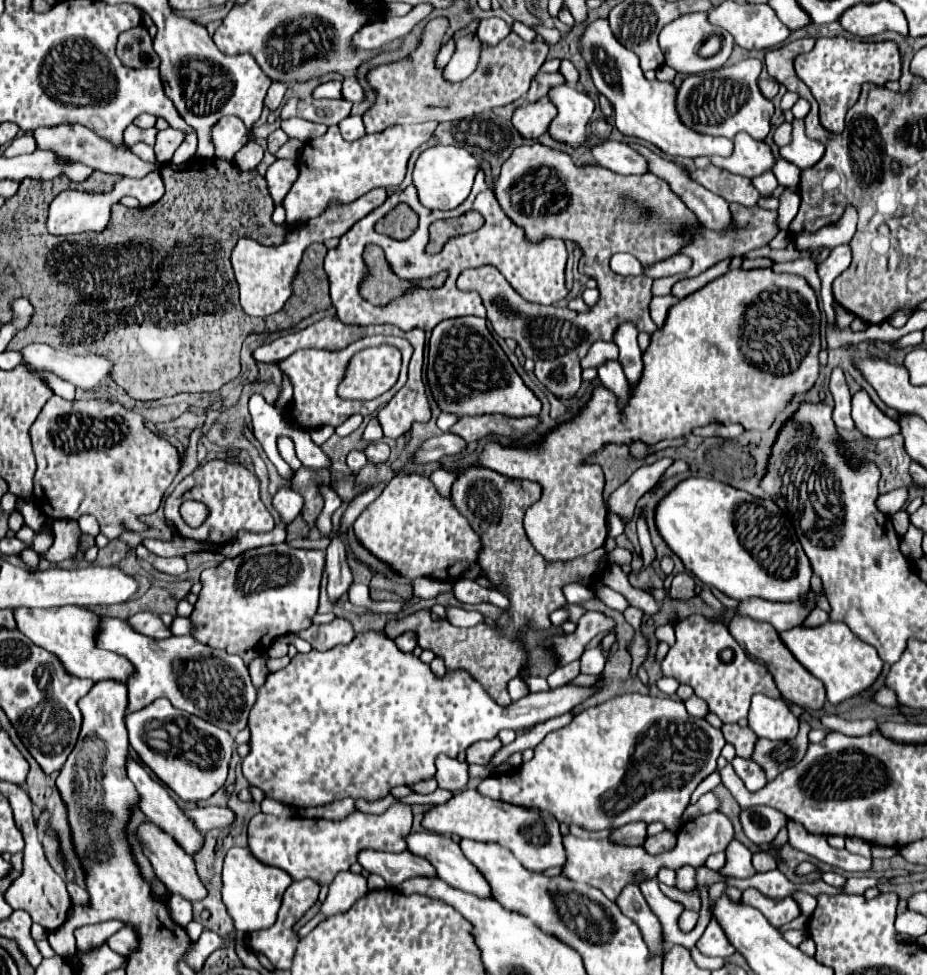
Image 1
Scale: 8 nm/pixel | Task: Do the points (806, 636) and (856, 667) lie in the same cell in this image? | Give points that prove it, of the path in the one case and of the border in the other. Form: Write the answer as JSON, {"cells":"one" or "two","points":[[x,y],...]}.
{"cells":"one","points":[[832,648]]}

